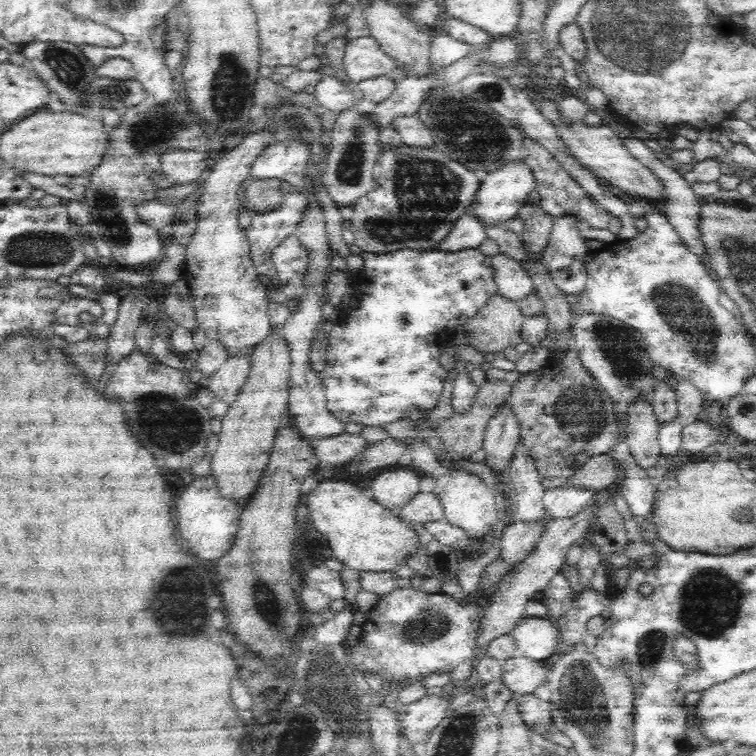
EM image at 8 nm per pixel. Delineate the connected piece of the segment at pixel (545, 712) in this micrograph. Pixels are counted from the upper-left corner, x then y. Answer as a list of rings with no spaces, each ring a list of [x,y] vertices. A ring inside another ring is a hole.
[[[530,693],[518,696],[518,711],[524,720],[526,727],[541,735],[555,727],[552,724],[554,719],[550,714],[549,702],[542,701],[536,694]]]

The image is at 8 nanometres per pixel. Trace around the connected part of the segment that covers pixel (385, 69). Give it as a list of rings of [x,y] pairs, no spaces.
[[[370,35],[346,43],[343,64],[346,77],[354,86],[363,80],[390,75],[396,67],[396,61]]]

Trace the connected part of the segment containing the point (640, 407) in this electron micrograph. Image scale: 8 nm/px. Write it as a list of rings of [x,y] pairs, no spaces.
[[[640,396],[628,408],[626,420],[626,442],[631,455],[642,470],[650,470],[662,461],[658,442],[659,422],[651,403]]]

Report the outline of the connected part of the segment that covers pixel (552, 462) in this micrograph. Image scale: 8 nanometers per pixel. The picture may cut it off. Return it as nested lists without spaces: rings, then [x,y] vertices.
[[[574,348],[560,354],[556,362],[548,359],[539,372],[521,374],[512,384],[510,396],[503,402],[513,412],[519,424],[521,441],[527,453],[534,459],[541,478],[567,477],[574,474],[589,458],[607,452],[616,444],[619,424],[614,412],[613,402],[594,378],[582,366]]]

